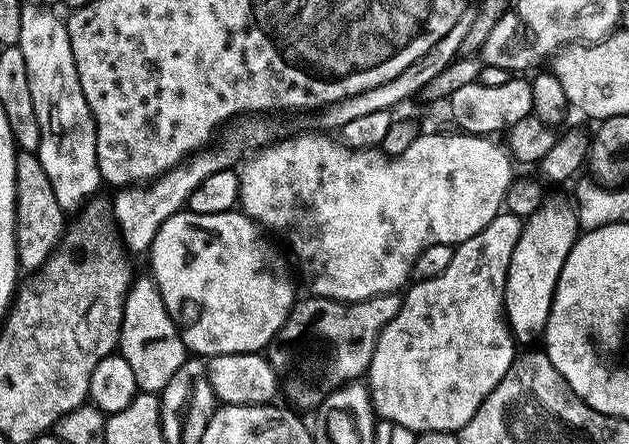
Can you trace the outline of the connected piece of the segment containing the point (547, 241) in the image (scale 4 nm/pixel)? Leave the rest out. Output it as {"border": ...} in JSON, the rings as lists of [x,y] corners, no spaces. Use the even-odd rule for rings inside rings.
{"border":[[[546,201],[522,225],[505,285],[507,320],[518,343],[540,339],[544,335],[561,269],[578,237],[577,210],[565,202]]]}

